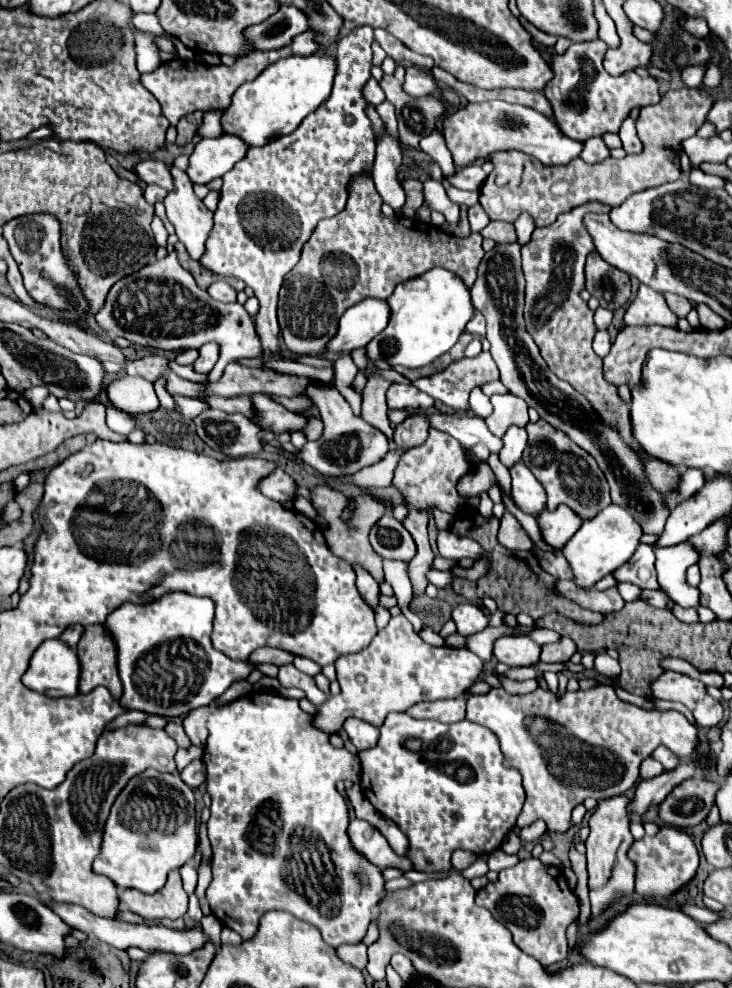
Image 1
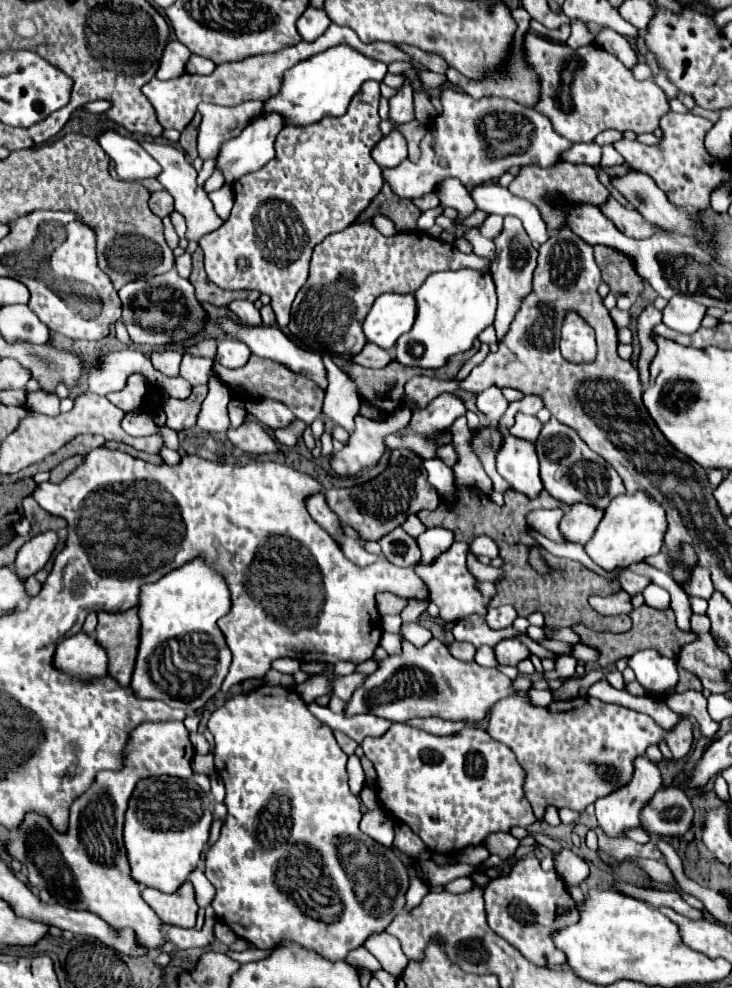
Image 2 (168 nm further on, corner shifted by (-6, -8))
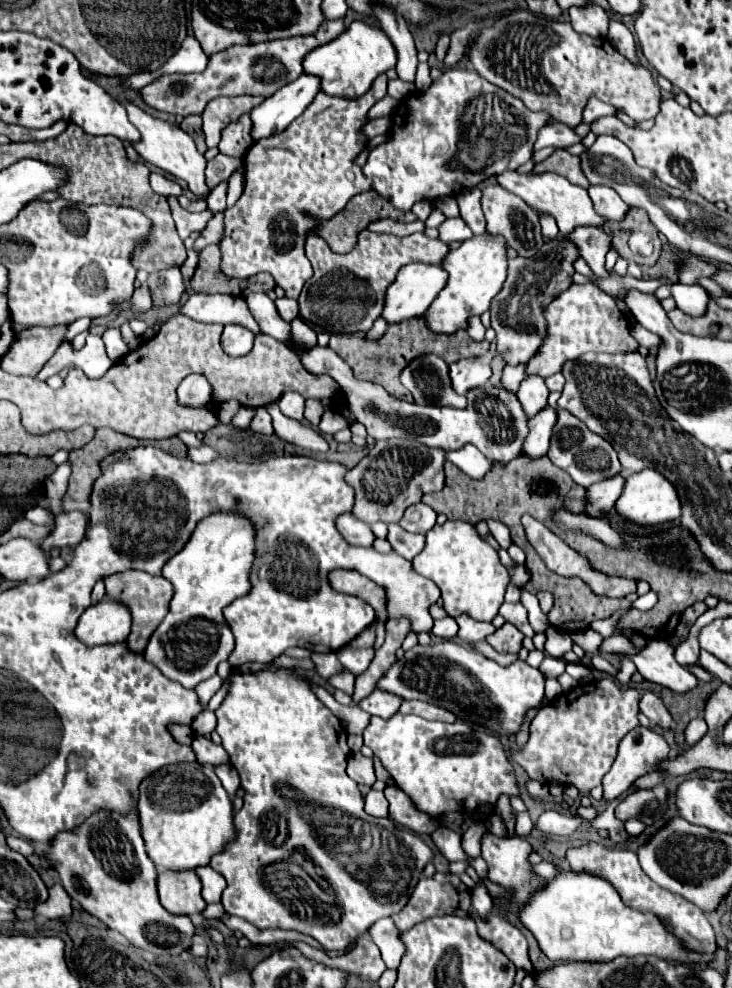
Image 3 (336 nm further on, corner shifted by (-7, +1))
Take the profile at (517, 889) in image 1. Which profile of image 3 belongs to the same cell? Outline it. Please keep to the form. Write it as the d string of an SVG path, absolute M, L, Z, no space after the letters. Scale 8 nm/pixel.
M485 833L481 837L481 857L489 865L489 875L487 877L493 883L501 885L501 887L513 889L515 891L513 901L517 901L517 903L525 903L531 897L531 893L535 893L539 889L539 885L545 883L543 879L533 877L533 871L531 871L533 867L527 863L529 853L531 853L531 845L525 839L517 837L517 835L513 835L513 837L497 837L493 833Z

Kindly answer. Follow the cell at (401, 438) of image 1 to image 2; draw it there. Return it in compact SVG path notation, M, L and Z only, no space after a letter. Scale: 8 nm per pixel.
M440 394L426 408L414 410L410 426L418 430L418 434L438 434L438 430L448 430L452 422L464 416L466 410L454 394Z

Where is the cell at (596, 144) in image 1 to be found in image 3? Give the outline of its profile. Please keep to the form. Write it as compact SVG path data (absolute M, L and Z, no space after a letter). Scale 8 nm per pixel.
M553 123L553 125L545 125L539 131L539 137L533 145L533 151L539 151L543 147L569 147L569 145L575 145L579 141L581 141L581 137L577 137L571 127Z

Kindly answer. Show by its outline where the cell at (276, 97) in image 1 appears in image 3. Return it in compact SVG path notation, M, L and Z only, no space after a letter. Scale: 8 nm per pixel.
M353 21L337 39L313 49L303 61L307 73L321 77L321 91L349 99L367 93L375 77L395 65L397 65L397 51L391 45L391 39L383 33L383 29L371 27L365 21Z

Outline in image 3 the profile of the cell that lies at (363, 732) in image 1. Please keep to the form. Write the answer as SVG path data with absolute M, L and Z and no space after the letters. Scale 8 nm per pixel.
M375 689L369 697L365 697L365 699L359 703L359 707L365 709L367 713L371 713L371 715L389 719L391 715L395 715L395 713L399 711L401 701L403 701L403 699L401 699L401 697L395 697L393 693Z

